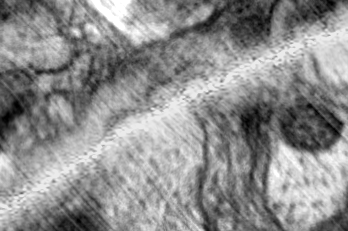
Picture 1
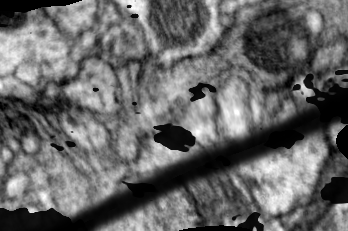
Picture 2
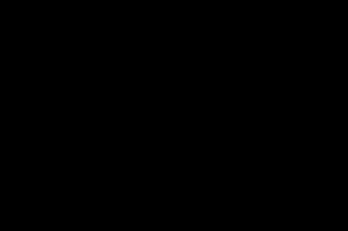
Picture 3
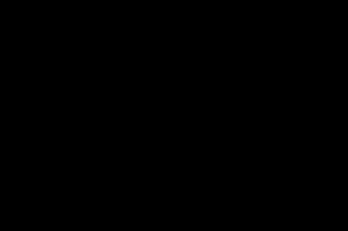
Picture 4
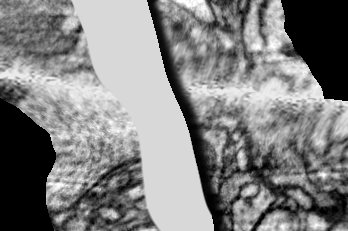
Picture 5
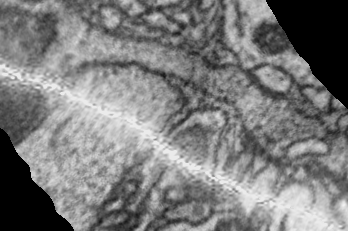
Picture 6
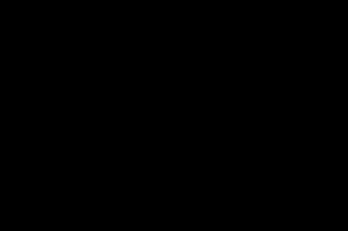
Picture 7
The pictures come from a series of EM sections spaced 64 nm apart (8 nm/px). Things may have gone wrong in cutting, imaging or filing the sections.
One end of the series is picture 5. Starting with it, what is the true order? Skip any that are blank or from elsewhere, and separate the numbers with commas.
5, 6, 1, 2

